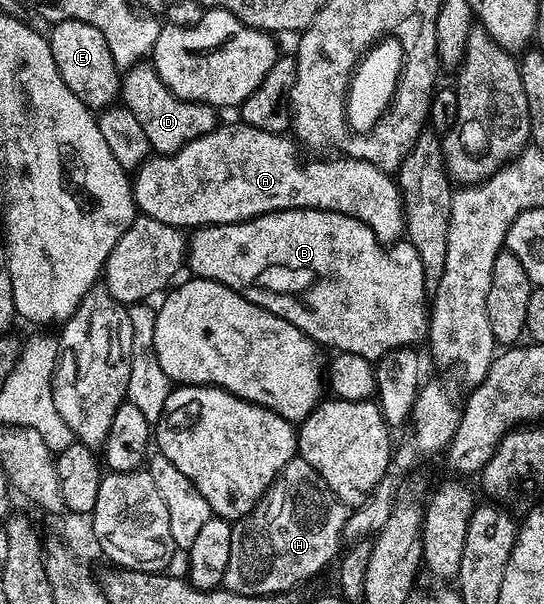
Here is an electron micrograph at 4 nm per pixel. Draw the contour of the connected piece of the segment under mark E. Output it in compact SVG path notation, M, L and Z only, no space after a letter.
M58 21L51 29L48 46L54 55L54 63L58 63L58 71L66 87L70 87L70 91L74 91L74 95L78 95L78 99L82 99L82 103L86 103L88 109L107 109L120 96L122 73L114 63L114 55L102 31L98 31L98 27L90 23L81 21Z

